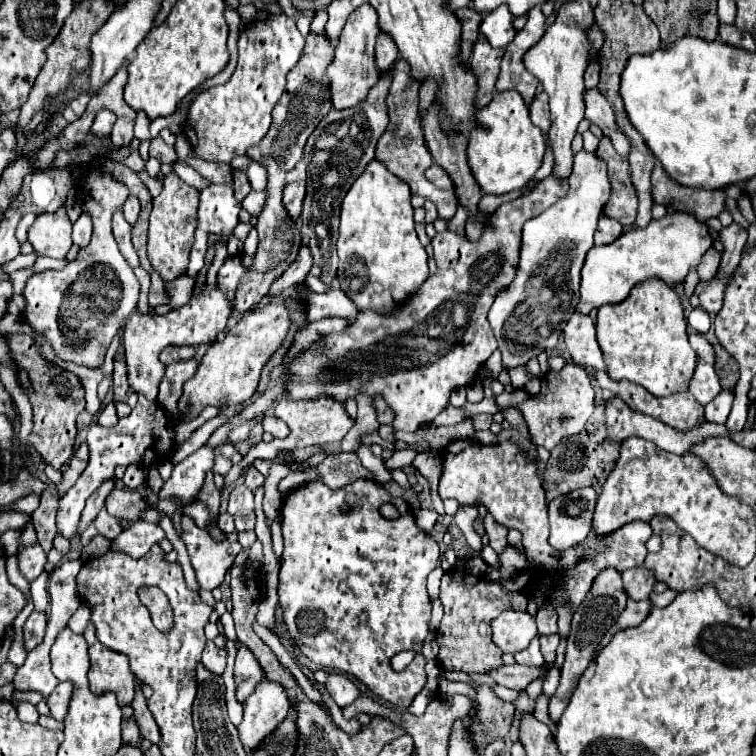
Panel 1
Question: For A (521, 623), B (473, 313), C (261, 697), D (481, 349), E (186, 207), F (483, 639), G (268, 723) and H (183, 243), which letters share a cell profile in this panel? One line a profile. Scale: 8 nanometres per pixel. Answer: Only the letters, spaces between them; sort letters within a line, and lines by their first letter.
A
B D
C G
E H
F

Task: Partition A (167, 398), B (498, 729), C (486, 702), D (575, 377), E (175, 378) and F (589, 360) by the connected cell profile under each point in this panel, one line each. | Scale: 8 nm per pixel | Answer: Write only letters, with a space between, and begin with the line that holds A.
A E
B C
D
F

